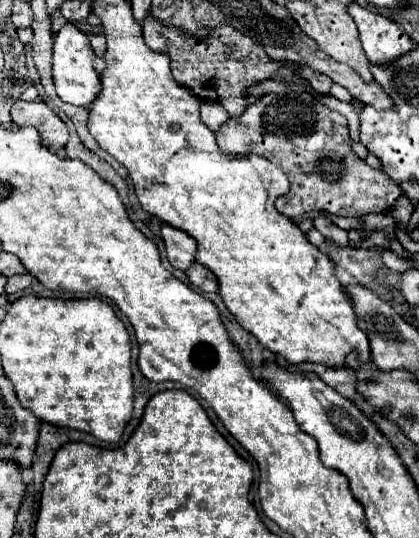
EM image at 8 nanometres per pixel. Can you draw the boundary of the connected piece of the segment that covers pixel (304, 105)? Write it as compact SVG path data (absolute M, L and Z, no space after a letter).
M288 92L288 94L266 94L254 100L240 118L228 118L216 132L218 146L224 152L240 152L240 154L258 154L288 176L290 192L276 200L276 210L282 216L298 218L312 212L328 212L332 216L366 216L380 214L392 208L392 204L402 194L400 186L388 178L382 170L370 168L364 160L360 160L350 148L348 122L342 114L330 110L320 100L316 100L308 92Z

